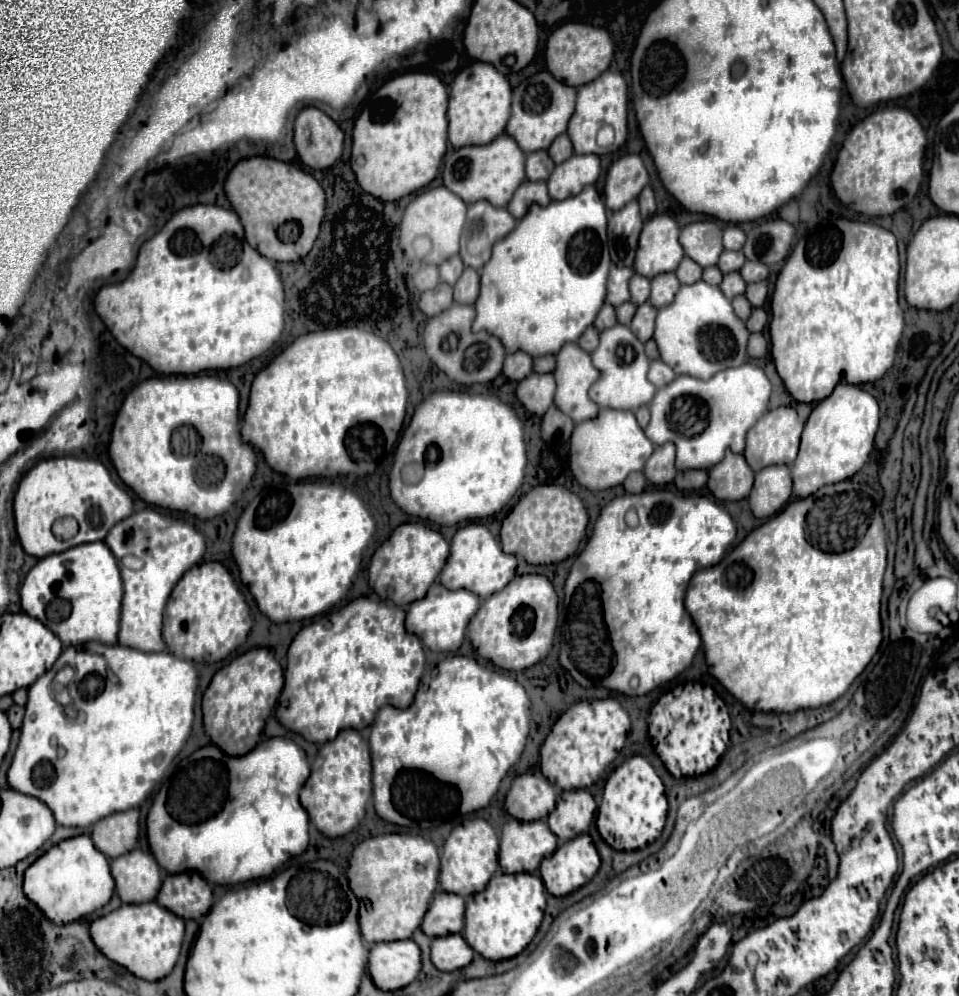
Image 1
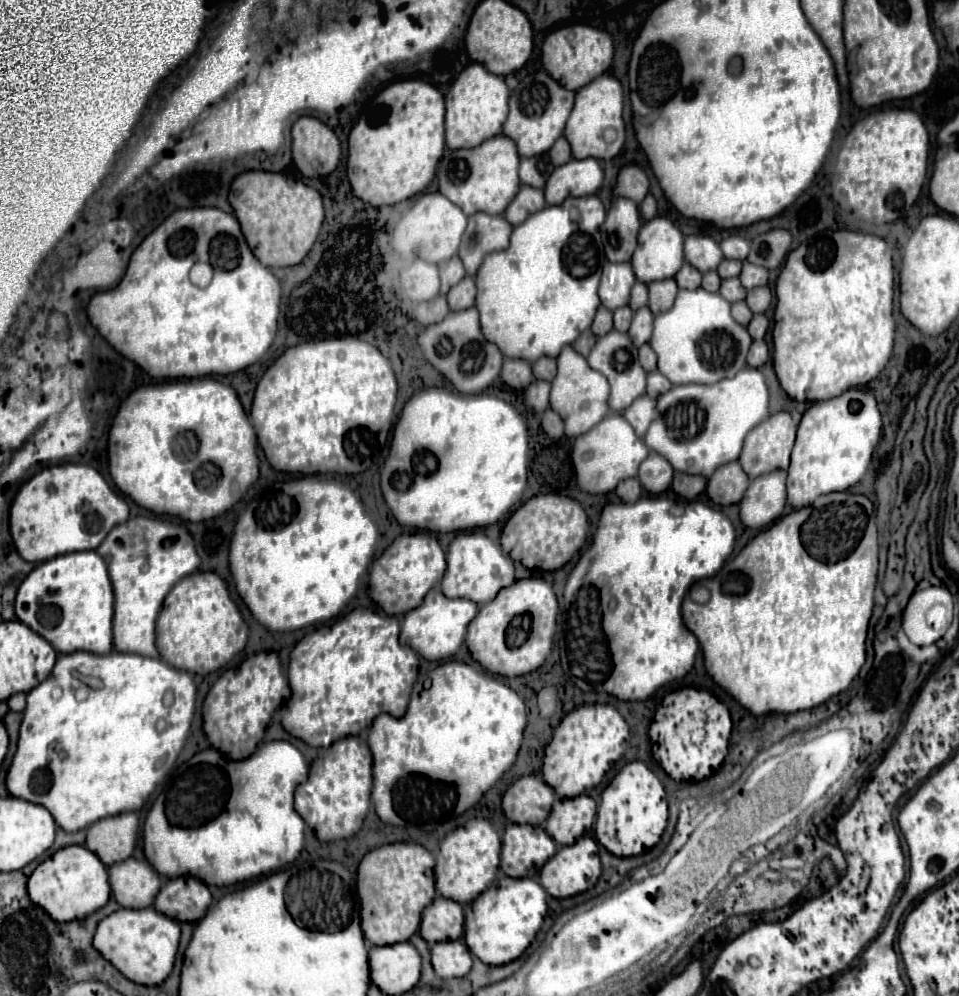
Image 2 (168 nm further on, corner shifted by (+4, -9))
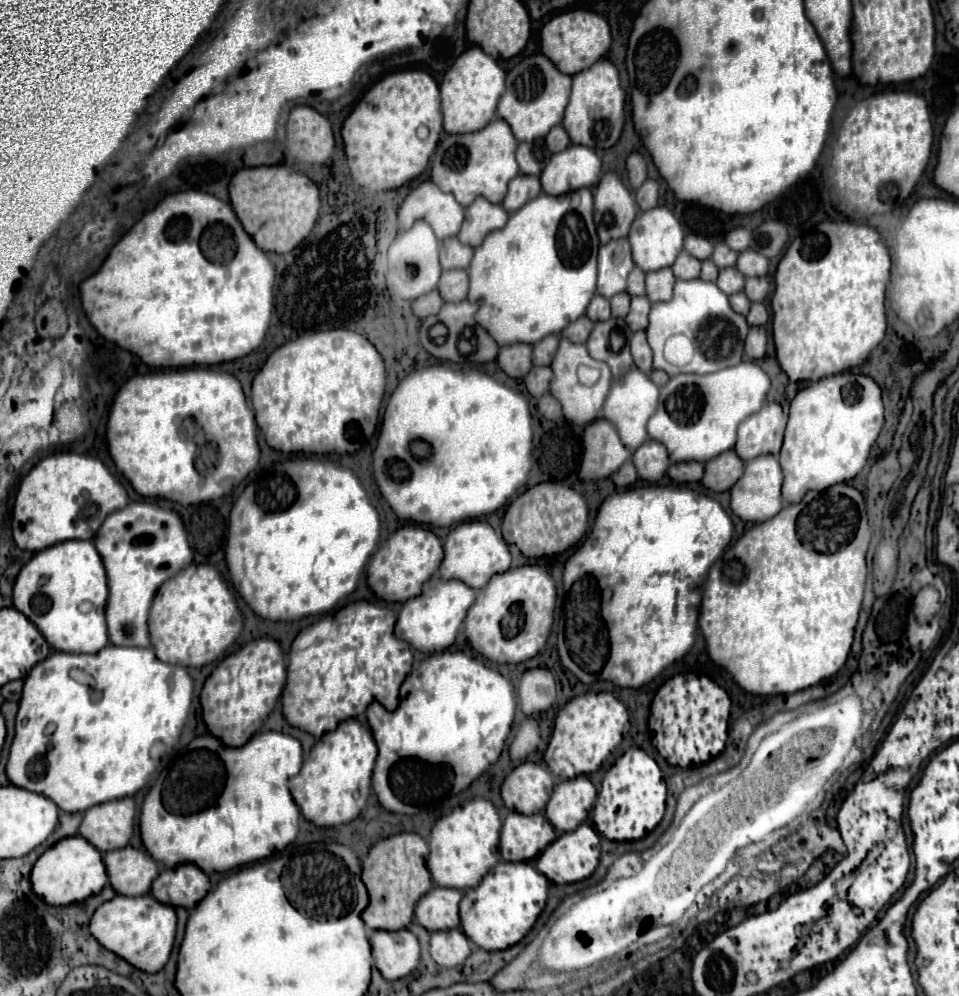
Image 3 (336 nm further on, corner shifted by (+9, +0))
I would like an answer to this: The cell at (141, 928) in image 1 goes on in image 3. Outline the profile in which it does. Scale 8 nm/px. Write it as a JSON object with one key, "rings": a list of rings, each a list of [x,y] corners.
{"rings":[[[116,895],[114,899],[102,903],[94,911],[90,921],[90,933],[98,939],[100,945],[120,955],[136,969],[142,969],[146,973],[156,973],[166,965],[170,957],[176,935],[176,913],[174,907],[156,901],[152,895],[140,895],[140,897]]]}

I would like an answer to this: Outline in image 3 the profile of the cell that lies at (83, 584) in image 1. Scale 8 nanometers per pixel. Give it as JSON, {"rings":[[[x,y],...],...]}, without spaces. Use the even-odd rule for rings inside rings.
{"rings":[[[68,540],[36,553],[14,585],[14,607],[44,633],[54,651],[62,653],[96,653],[108,645],[106,601],[106,571],[92,540]],[[42,577],[48,579],[44,585]]]}

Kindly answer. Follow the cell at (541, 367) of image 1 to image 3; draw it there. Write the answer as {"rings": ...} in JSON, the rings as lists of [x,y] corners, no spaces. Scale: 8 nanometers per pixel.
{"rings":[[[552,335],[552,337],[544,337],[544,341],[536,343],[534,355],[532,355],[534,365],[550,365],[552,357],[558,349],[558,341],[560,341],[560,335]]]}

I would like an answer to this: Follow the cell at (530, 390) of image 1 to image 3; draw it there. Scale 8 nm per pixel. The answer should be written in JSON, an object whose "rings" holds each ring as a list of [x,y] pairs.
{"rings":[[[532,367],[530,373],[524,377],[528,393],[536,399],[548,391],[550,381],[552,381],[552,369],[550,367]]]}

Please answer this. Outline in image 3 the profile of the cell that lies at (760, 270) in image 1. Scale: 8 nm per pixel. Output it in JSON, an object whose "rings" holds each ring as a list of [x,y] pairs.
{"rings":[[[748,249],[748,251],[744,251],[744,253],[738,255],[736,269],[744,277],[764,277],[768,273],[768,259],[764,255]]]}

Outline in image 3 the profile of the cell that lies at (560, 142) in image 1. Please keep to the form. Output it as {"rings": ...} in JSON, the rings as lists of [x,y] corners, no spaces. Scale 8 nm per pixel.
{"rings":[[[556,125],[550,129],[550,133],[546,135],[546,147],[552,151],[552,153],[558,153],[560,149],[566,149],[570,145],[570,139],[568,139],[568,133],[562,125]]]}

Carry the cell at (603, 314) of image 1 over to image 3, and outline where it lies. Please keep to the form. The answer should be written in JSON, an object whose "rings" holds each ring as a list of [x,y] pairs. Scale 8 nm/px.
{"rings":[[[594,295],[590,305],[588,305],[588,311],[586,311],[588,319],[592,319],[594,323],[596,321],[606,321],[610,319],[610,303],[606,297],[600,297],[600,295]]]}

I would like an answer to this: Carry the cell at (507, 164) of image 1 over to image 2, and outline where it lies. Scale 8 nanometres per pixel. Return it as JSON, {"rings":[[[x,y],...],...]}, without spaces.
{"rings":[[[503,134],[497,138],[485,140],[481,146],[463,148],[463,150],[447,150],[439,162],[439,192],[445,194],[455,206],[461,206],[467,216],[475,212],[485,214],[503,214],[507,204],[513,200],[519,182],[519,154],[515,142]]]}

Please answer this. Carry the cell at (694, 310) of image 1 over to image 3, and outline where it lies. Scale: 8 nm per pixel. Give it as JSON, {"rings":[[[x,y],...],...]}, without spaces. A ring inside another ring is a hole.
{"rings":[[[678,279],[674,285],[672,299],[666,303],[654,303],[652,305],[650,325],[646,329],[648,343],[654,351],[654,365],[652,367],[662,369],[668,375],[678,375],[678,373],[704,375],[704,373],[714,373],[716,369],[738,365],[742,361],[742,355],[744,355],[746,333],[748,333],[746,317],[736,313],[730,307],[726,293],[722,293],[714,283],[702,281],[702,279],[692,279],[692,281]],[[676,333],[686,335],[694,343],[694,349],[696,349],[694,359],[684,367],[670,365],[668,361],[664,361],[664,355],[662,355],[664,341]]]}

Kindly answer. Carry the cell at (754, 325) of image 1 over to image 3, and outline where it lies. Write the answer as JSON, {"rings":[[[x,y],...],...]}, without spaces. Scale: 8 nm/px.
{"rings":[[[752,303],[746,319],[748,319],[748,325],[764,325],[768,321],[768,311],[764,303]]]}

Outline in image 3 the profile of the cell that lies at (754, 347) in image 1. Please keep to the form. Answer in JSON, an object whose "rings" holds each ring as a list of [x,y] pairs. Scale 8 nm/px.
{"rings":[[[750,327],[750,333],[746,337],[746,347],[744,353],[748,359],[762,359],[766,353],[766,329],[764,327]]]}

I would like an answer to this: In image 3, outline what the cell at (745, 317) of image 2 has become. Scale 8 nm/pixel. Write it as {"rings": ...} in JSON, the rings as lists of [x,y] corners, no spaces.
{"rings":[[[736,293],[736,295],[732,295],[732,297],[730,297],[730,305],[732,305],[732,309],[734,309],[736,313],[740,313],[740,315],[748,315],[750,301],[748,301],[748,297],[746,297],[744,293]]]}

